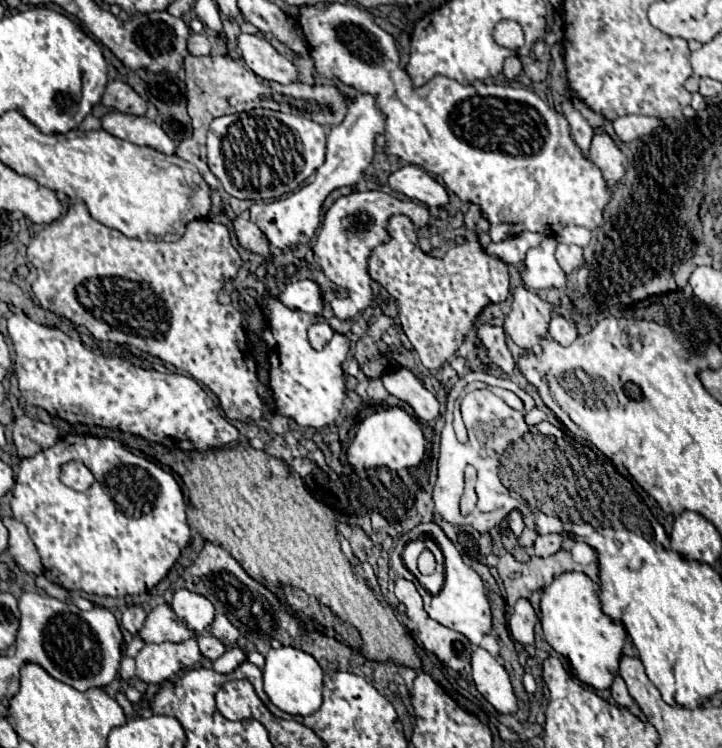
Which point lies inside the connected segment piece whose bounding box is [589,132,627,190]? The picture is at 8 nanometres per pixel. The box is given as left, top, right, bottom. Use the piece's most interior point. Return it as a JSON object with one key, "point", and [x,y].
{"point":[604,152]}

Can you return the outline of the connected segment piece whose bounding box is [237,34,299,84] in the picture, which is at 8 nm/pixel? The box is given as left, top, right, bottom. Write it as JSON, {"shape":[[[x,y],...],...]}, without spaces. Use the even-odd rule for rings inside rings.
{"shape":[[[239,34],[239,54],[259,78],[273,80],[279,84],[299,82],[297,66],[287,60],[281,52],[277,52],[271,42],[251,34]]]}

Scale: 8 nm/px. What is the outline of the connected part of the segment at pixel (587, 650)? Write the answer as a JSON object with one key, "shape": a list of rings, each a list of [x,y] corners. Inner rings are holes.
{"shape":[[[565,572],[543,590],[541,628],[547,644],[571,662],[575,676],[583,684],[595,690],[605,690],[611,686],[619,668],[619,658],[627,632],[621,622],[601,612],[595,584],[589,576],[579,572]]]}

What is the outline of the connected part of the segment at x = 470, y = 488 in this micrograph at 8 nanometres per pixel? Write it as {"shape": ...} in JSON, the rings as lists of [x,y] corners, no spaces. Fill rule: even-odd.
{"shape":[[[465,476],[465,492],[461,496],[461,514],[469,514],[477,504],[475,480],[477,480],[477,476]]]}

